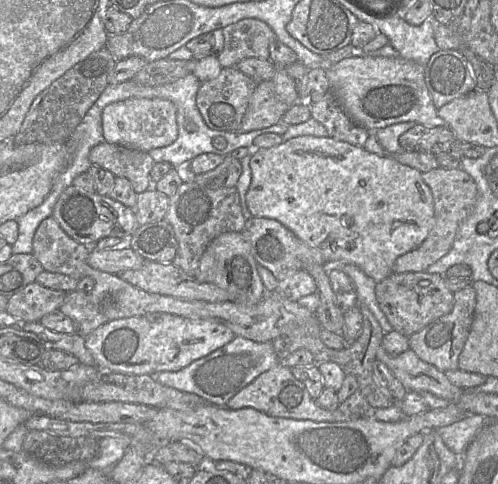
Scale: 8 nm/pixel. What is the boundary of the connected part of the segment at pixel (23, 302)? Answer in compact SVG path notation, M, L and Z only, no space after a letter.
M35 281L8 298L7 312L28 322L40 322L45 315L59 310L66 294Z

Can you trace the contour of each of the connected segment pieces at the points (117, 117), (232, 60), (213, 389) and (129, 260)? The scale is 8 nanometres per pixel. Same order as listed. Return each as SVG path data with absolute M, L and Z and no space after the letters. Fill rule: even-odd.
M128 98L107 105L102 112L103 136L107 143L143 152L171 145L178 137L177 109L173 102L160 98Z
M255 18L242 19L222 30L224 47L217 57L223 68L236 67L245 58L269 59L269 45L277 38L267 23Z
M236 335L228 344L188 366L178 371L159 372L153 377L162 385L194 393L218 407L226 407L227 402L242 388L279 362L272 342L256 342Z
M126 242L111 249L91 247L88 257L88 264L91 267L117 275L129 269L139 268L144 262L145 259L127 246Z

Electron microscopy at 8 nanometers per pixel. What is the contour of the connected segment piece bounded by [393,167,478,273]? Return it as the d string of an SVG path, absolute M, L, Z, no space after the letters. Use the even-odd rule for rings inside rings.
M436 168L422 173L423 181L428 185L434 200L434 218L427 238L416 249L397 258L393 265L394 273L423 272L448 254L461 224L472 212L478 189L473 178L464 170Z

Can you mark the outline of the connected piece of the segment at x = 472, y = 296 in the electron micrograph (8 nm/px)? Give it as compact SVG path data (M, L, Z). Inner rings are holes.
M471 285L453 293L452 311L430 322L409 337L410 349L423 361L434 365L442 372L459 369L459 356L468 338L476 306L476 292Z

